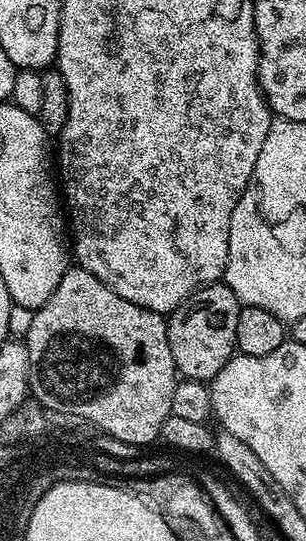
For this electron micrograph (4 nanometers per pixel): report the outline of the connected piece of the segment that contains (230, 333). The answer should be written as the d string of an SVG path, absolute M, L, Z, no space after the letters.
M226 283L204 285L186 297L167 317L169 351L173 351L176 370L188 381L210 383L217 371L235 356L237 350L237 319L241 306L237 295Z

